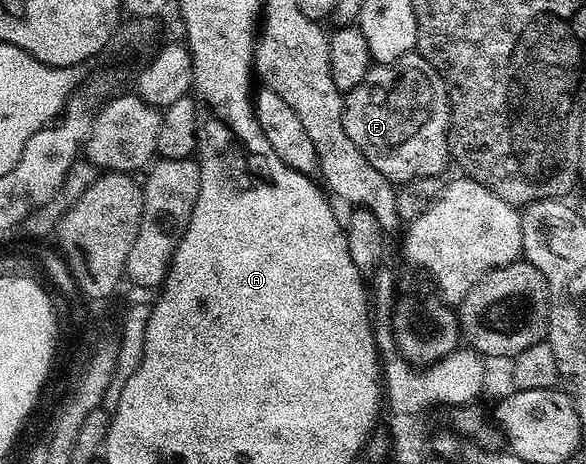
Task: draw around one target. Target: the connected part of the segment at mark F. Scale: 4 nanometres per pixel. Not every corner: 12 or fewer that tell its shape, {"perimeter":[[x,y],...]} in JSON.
{"perimeter":[[418,51],[344,96],[345,135],[392,183],[437,177],[451,104]]}

